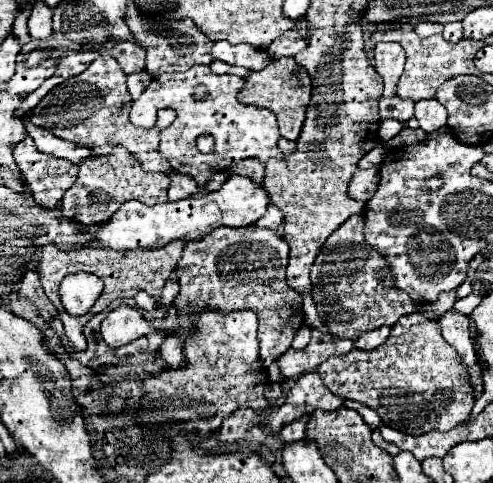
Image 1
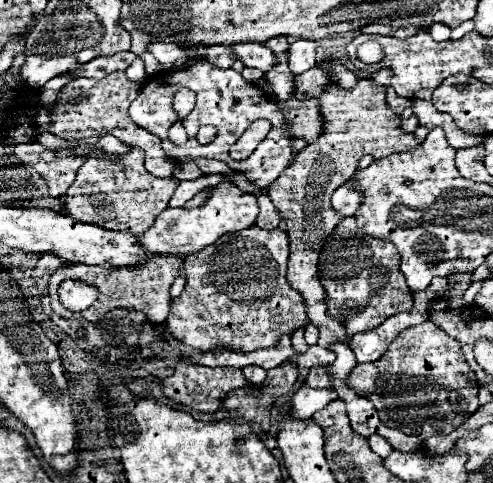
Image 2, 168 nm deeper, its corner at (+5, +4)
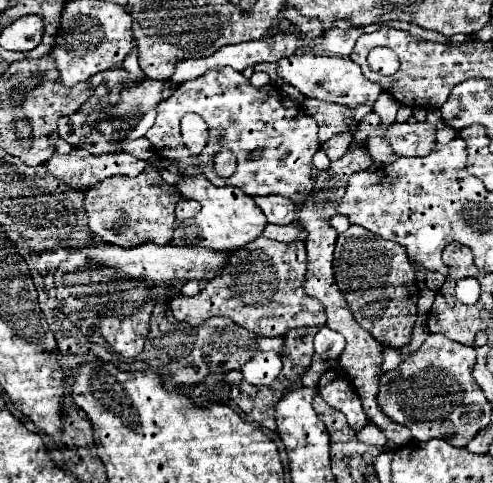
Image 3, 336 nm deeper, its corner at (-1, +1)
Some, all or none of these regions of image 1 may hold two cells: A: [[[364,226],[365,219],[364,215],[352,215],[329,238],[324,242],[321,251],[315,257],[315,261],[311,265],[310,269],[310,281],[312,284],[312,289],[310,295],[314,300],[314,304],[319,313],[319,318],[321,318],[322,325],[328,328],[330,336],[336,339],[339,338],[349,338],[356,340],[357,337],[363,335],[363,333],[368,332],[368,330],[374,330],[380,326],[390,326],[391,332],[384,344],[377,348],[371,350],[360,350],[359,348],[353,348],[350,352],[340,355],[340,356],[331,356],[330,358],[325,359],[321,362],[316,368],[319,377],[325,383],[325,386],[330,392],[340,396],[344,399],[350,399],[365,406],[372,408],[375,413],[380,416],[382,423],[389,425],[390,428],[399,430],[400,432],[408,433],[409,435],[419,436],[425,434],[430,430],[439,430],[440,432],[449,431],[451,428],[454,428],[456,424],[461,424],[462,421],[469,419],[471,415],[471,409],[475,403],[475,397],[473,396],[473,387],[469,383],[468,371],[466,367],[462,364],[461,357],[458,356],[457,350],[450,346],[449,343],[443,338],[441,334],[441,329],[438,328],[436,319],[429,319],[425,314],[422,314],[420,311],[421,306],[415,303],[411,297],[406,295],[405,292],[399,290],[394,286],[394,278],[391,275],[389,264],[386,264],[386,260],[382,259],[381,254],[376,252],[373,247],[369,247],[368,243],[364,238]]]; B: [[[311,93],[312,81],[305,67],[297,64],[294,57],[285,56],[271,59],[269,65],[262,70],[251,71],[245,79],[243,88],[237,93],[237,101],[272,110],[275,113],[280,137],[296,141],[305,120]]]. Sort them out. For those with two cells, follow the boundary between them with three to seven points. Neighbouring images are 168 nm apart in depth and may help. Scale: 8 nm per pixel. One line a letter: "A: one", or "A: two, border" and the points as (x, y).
A: two, border (419, 311), (405, 313), (390, 326)
B: one

